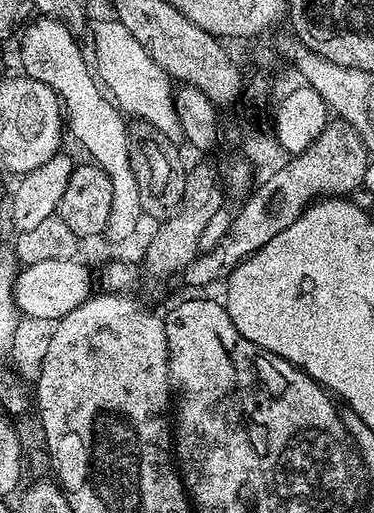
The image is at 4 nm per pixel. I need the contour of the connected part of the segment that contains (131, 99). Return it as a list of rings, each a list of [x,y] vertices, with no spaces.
[[[122,29],[109,31],[105,35],[105,52],[101,59],[105,62],[104,90],[126,116],[133,115],[134,120],[156,127],[161,132],[168,132],[169,127],[180,128],[180,119],[174,111],[174,80],[159,65],[155,65],[139,41],[130,38],[128,32]]]

